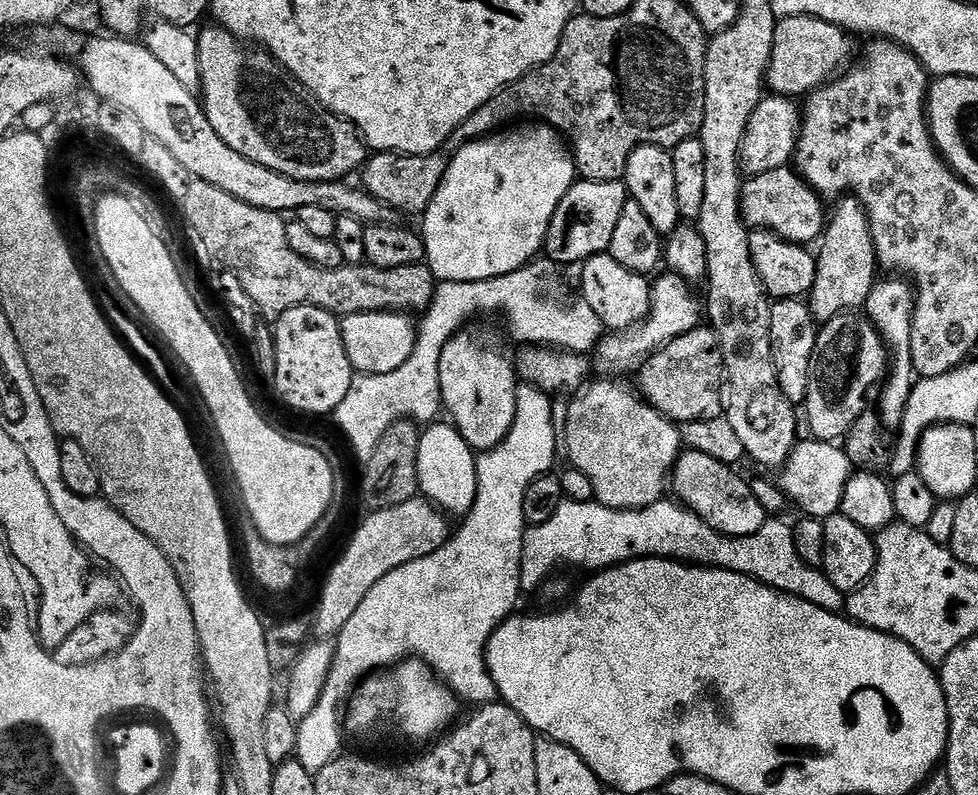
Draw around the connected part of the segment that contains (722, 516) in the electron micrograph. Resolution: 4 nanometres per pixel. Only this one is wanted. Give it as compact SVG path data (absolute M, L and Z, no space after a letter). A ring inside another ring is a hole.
M684 450L676 457L670 484L676 487L679 503L701 516L706 523L713 524L719 532L727 536L752 536L763 526L766 513L762 502L754 498L751 483L747 479L744 481L735 471L733 465L723 464L710 454Z

